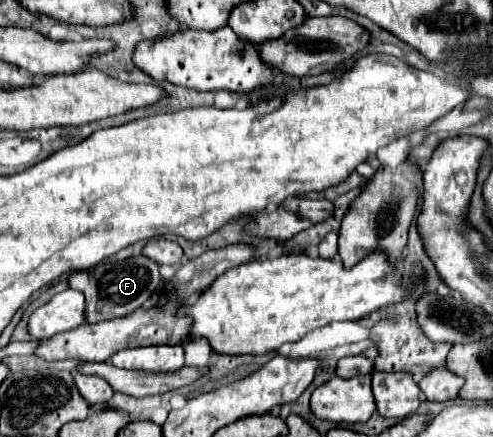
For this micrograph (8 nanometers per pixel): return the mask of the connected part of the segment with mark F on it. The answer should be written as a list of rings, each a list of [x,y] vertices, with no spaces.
[[[135,255],[123,261],[107,261],[93,269],[77,271],[69,277],[69,285],[81,291],[87,299],[87,323],[117,319],[133,313],[151,299],[151,295],[159,289],[161,281],[163,279],[159,273],[159,265],[155,261],[149,261],[149,257],[145,255]]]

